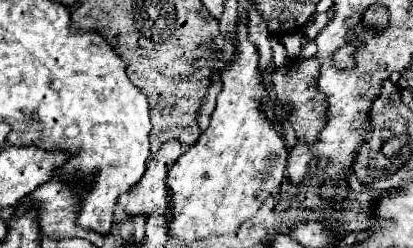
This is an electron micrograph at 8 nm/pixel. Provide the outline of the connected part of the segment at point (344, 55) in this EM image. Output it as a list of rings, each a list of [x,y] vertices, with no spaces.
[[[352,46],[340,48],[336,54],[332,54],[332,58],[334,58],[334,66],[336,66],[336,68],[354,68],[354,66],[356,66],[354,48],[352,48]]]

